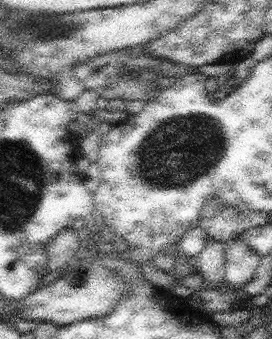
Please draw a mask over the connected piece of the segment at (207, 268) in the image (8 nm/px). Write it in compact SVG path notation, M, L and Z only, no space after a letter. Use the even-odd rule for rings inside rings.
M209 236L207 246L194 259L196 271L204 276L208 287L216 288L225 285L225 251L226 244L217 242Z

